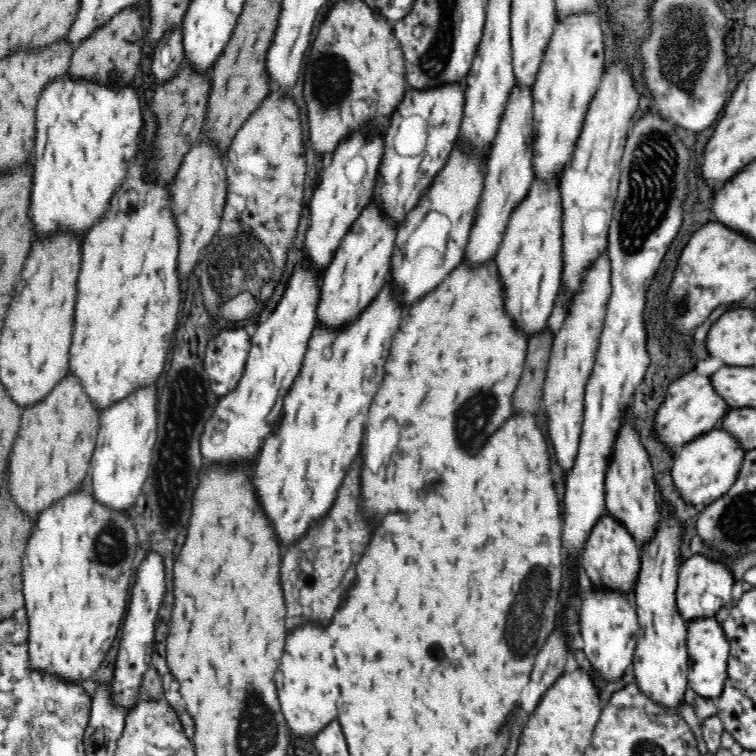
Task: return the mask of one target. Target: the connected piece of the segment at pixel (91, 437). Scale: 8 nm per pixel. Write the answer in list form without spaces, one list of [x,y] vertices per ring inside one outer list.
[[[74,374],[64,376],[48,398],[22,410],[20,430],[8,462],[8,489],[12,500],[18,502],[16,505],[26,512],[36,512],[36,518],[42,509],[82,484],[90,470],[99,416],[100,410],[92,406]]]

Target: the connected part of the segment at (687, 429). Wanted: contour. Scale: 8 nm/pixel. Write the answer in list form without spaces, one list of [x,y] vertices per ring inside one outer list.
[[[694,367],[670,383],[652,430],[652,433],[662,441],[664,447],[678,450],[687,442],[692,441],[693,438],[699,437],[718,426],[722,418],[726,416],[730,406],[726,403],[726,399],[716,391],[710,378],[710,375],[700,374]]]

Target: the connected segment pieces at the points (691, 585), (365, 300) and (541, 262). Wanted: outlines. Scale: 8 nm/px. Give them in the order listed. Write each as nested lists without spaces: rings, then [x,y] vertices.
[[[703,553],[691,554],[680,566],[678,574],[678,588],[676,590],[676,604],[680,616],[686,619],[686,622],[692,622],[698,617],[712,616],[732,602],[732,590],[737,582],[734,572],[730,565],[715,560]]]
[[[373,198],[352,222],[348,234],[337,246],[330,264],[322,272],[320,305],[316,314],[316,320],[320,321],[320,324],[344,327],[358,314],[362,314],[366,306],[373,304],[374,297],[391,272],[396,238],[397,226],[394,219]]]
[[[534,178],[530,190],[522,199],[522,202],[512,210],[512,216],[508,221],[504,238],[495,254],[498,271],[500,271],[500,281],[504,285],[504,301],[509,314],[515,319],[516,325],[524,331],[524,335],[529,338],[532,333],[544,328],[552,314],[555,306],[555,298],[561,287],[563,270],[563,203],[560,193],[561,184],[559,180],[541,180]]]

